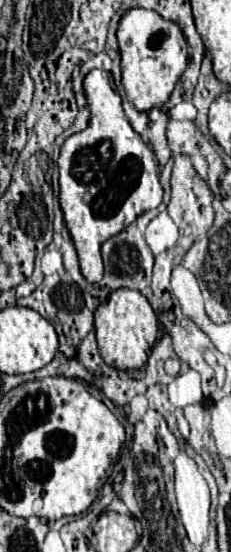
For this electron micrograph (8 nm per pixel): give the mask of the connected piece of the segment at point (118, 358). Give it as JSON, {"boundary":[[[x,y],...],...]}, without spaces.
{"boundary":[[[115,289],[95,311],[95,333],[99,353],[107,365],[115,369],[139,369],[147,363],[151,347],[157,341],[159,321],[145,295],[135,289]]]}

